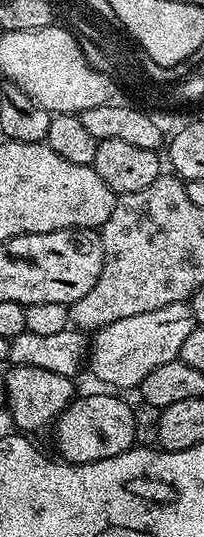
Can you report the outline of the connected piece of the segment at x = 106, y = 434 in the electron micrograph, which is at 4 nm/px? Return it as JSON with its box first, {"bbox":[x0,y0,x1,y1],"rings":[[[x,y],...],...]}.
{"bbox":[52,391,138,464],"rings":[[[109,391],[98,392],[95,396],[82,396],[70,401],[58,419],[52,425],[54,432],[54,444],[58,447],[57,455],[68,464],[87,464],[96,462],[104,458],[112,458],[116,454],[124,454],[128,449],[135,447],[138,436],[138,420],[134,417],[134,412],[130,409],[130,404],[126,400],[121,400],[121,395],[111,394]]]}

